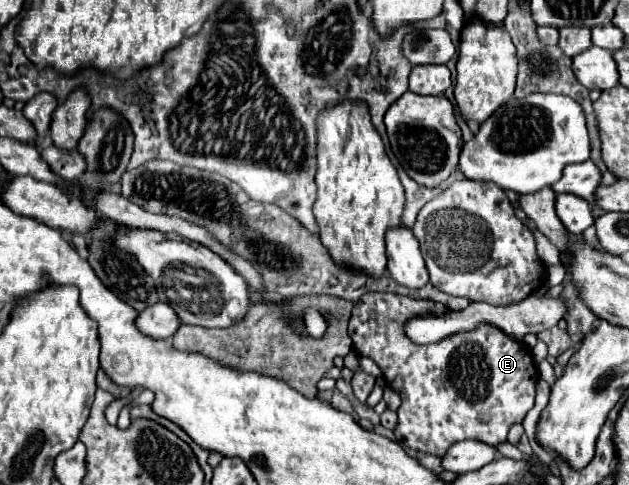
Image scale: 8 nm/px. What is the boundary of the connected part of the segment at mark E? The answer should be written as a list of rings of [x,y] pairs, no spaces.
[[[366,292],[354,304],[348,324],[348,334],[354,342],[354,350],[360,356],[372,358],[380,366],[388,386],[392,386],[400,398],[404,398],[402,406],[398,408],[398,426],[394,430],[396,440],[402,446],[434,456],[444,456],[448,448],[460,440],[480,440],[490,446],[504,442],[510,426],[522,422],[528,410],[534,406],[534,388],[538,382],[538,368],[530,348],[510,338],[492,324],[480,324],[476,330],[450,334],[448,338],[426,346],[414,344],[406,336],[404,328],[410,318],[446,312],[448,308],[434,300],[420,300],[390,292]]]

